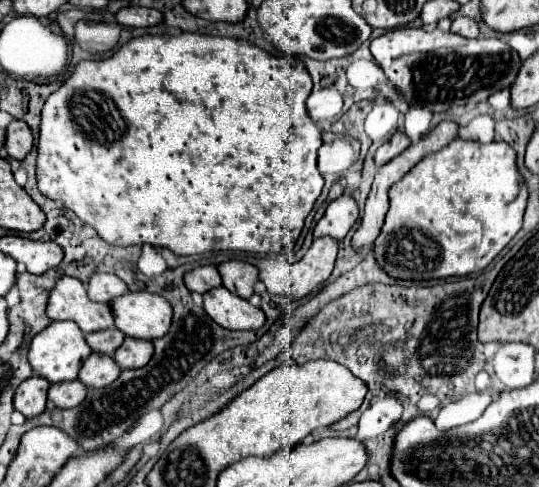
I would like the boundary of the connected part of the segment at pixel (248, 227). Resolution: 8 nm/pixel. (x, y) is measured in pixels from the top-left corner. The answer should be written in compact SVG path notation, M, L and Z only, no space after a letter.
M181 32L177 36L169 36L169 34L145 34L139 38L133 38L129 42L125 42L111 58L107 60L81 60L77 62L77 66L73 68L73 74L67 78L67 82L55 90L45 106L43 106L43 114L41 114L41 132L39 132L39 144L37 144L37 184L41 194L45 194L51 200L59 200L63 206L67 206L69 210L73 210L85 224L93 226L97 230L97 234L109 242L109 244L117 244L117 246L131 246L131 244L151 244L151 246L163 246L173 250L175 254L187 256L187 254L203 254L209 250L247 250L247 252L255 252L255 254L269 254L269 252L281 252L287 246L293 246L303 230L303 222L307 218L307 214L311 212L315 200L321 194L323 188L323 176L317 170L317 150L321 146L321 132L319 128L313 124L313 120L309 118L307 110L305 110L305 100L311 94L313 82L311 76L305 68L305 64L295 58L295 56L271 56L269 52L261 50L259 46L247 42L247 40L237 40L237 38L225 38L225 36L209 36L209 34L199 34L199 32Z

